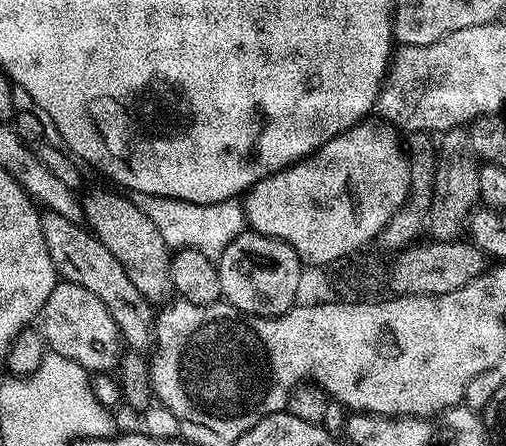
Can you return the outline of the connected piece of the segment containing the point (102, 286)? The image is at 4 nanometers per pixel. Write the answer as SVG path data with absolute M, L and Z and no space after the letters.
M43 209L40 217L44 244L48 244L48 256L52 256L52 264L59 279L80 284L80 288L91 290L100 300L100 304L108 308L108 316L116 320L116 328L123 343L134 352L149 351L154 344L156 310L132 284L131 278L124 272L123 265L85 225L69 222L64 216L48 209Z

